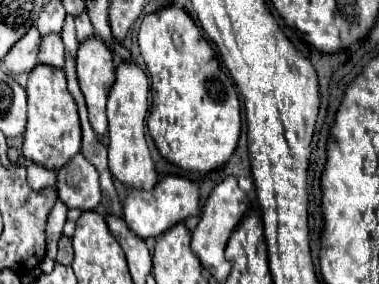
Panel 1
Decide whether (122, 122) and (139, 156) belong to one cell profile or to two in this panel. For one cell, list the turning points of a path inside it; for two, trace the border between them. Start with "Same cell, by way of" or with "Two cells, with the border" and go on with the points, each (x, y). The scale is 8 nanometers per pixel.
Same cell, by way of (138, 130)

